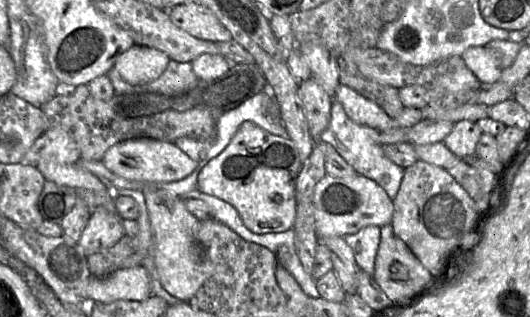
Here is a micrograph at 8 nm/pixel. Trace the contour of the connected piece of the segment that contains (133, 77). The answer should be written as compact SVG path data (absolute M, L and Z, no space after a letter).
M134 45L122 53L113 67L121 78L131 85L144 85L159 78L170 58L162 51Z

